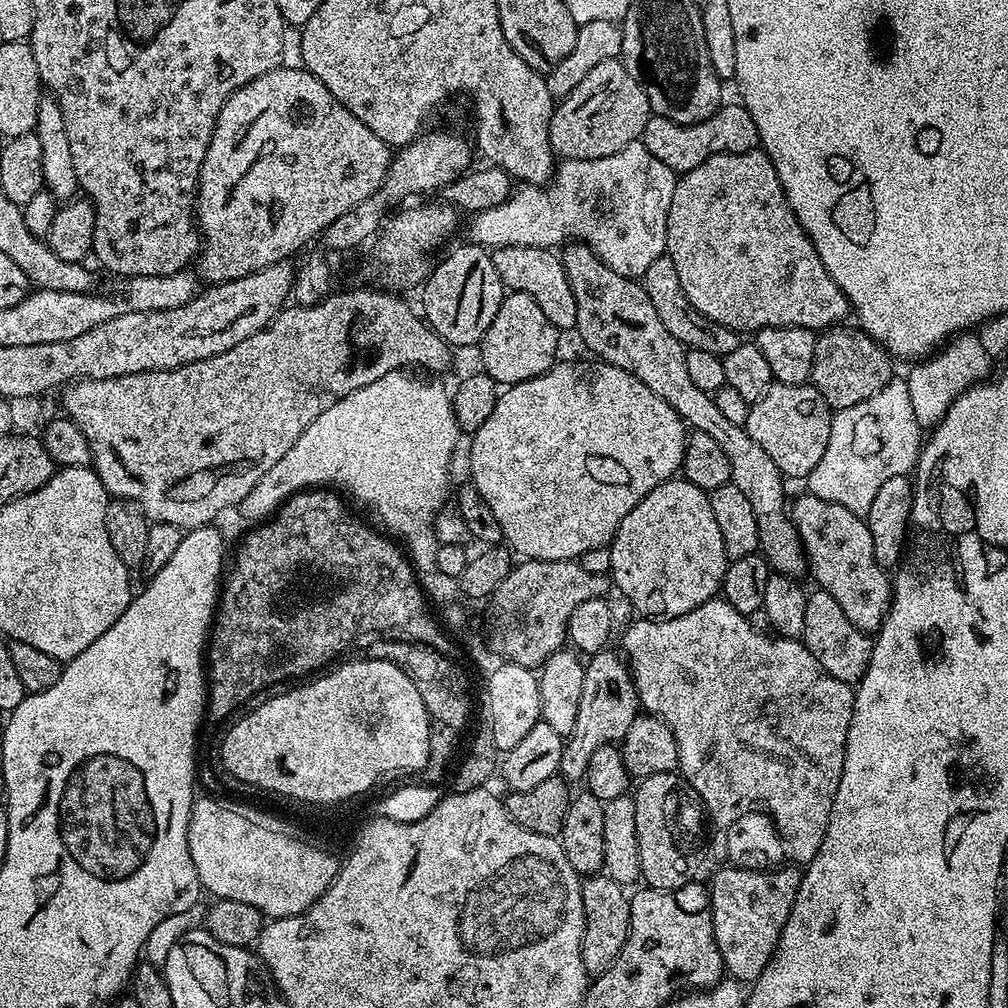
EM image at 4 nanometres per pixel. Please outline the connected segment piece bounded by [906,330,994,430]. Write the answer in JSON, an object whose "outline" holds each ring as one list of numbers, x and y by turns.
{"outline":[[969,330,953,336,948,343,931,356,913,363,906,375,906,383,910,390,910,403,914,406,914,418,918,418,921,429,931,430,950,410,950,406,967,388,987,381,993,375,994,358,986,354,979,335]]}

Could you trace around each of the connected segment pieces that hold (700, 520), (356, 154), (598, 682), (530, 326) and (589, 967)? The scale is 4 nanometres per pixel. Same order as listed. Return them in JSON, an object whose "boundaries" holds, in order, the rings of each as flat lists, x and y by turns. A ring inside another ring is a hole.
{"boundaries":[[[673,478,660,484,622,522,611,542,610,573,611,583,637,608,644,618,669,620,682,614,690,614,698,606,713,599,721,591,724,572,730,563,724,543,722,530,718,530,718,521,714,518,714,510,710,510,709,493,703,492,689,480]],[[281,66,246,82,246,86,230,94,230,98,222,106,216,129,210,138,210,146,202,162,194,213,199,231,202,233,202,247,198,253,201,272,199,275,201,277,204,275,208,279,207,283,215,286,224,284,228,280,249,276,266,266,274,266,278,262,292,258,299,248,304,247,315,236,317,239,334,221,342,218,342,214,346,214,354,206,358,206,375,194,386,178,388,168,392,165,393,155,393,149,386,142,382,142,382,138,378,138,378,134,374,134,370,126,358,122,358,118,354,118,354,114,350,114,350,110,346,110,346,106,342,106,342,102,338,102,338,98,334,98,334,94,330,94,330,90,326,90,326,86,322,86,322,82,318,82,318,78,314,78,314,74,310,74,303,66,297,68]],[[612,651,593,652,587,657,578,714,572,733,564,741,560,759,559,775,565,781,583,781,588,775,590,758,594,750,607,744,615,745,623,740,626,730,630,730,634,718,641,711,640,699,636,696,636,687,625,657,619,651]],[[508,292,500,304,494,322,486,330,483,340,478,345,483,371,488,373,497,385,507,386,526,382,530,378,538,378,551,370,557,363,556,351,560,348,561,333,538,310,538,302,530,298,530,294]],[[607,874,587,877,581,883,584,933,582,934,582,966,589,977,602,975,622,954,626,938,630,934,630,906,632,905,625,885,614,882]]]}

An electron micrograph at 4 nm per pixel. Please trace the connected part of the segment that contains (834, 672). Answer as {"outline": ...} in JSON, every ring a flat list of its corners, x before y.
{"outline":[[816,590,809,595,806,602,806,626,802,643,831,676,855,686,866,674,874,640,869,633,858,630,858,626,854,626,850,618,846,618,846,613,842,611,842,606,838,606,836,599]]}

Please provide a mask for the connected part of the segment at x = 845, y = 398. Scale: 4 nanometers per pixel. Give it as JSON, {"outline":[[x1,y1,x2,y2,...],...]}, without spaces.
{"outline":[[833,326,823,329,816,337,814,346,814,366,811,385,822,394,829,408,839,410,858,406,874,394,878,394,894,378,893,357,888,349,877,342,873,336,859,327]]}

